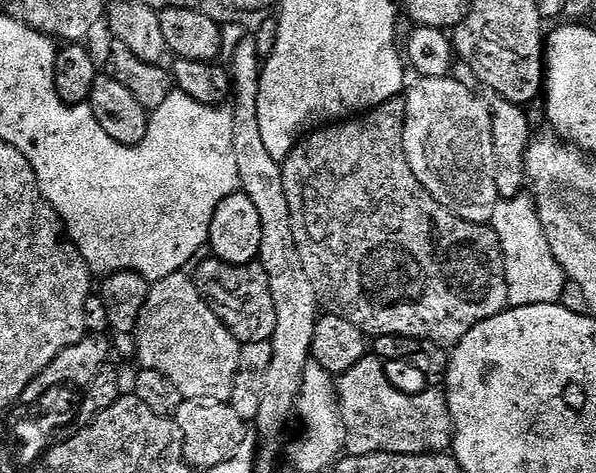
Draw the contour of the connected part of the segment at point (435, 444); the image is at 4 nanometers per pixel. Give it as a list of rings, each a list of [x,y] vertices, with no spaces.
[[[366,355],[351,371],[340,374],[336,382],[337,407],[341,411],[343,426],[343,445],[352,456],[371,455],[372,453],[445,453],[453,444],[453,420],[449,414],[448,396],[440,388],[425,387],[422,393],[404,393],[389,382],[385,374],[386,362],[376,355]]]

